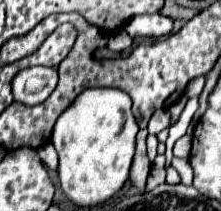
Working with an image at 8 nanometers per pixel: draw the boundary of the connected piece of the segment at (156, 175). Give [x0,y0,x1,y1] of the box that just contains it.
[146,167,166,191]

